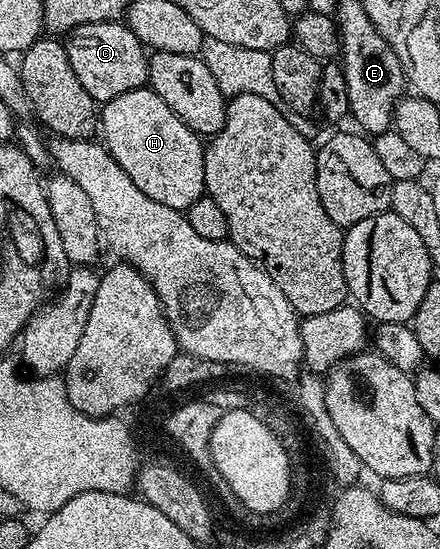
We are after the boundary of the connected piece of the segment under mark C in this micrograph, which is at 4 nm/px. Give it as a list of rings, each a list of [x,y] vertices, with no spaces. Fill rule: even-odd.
[[[123,21],[82,24],[68,31],[63,44],[74,76],[78,76],[82,88],[90,92],[97,104],[114,100],[114,96],[122,96],[122,92],[134,92],[148,86],[149,51]]]

